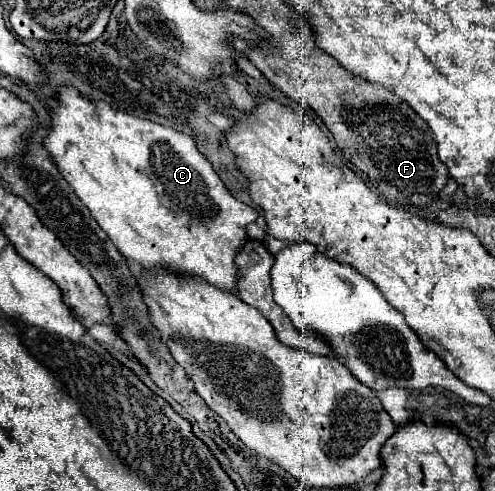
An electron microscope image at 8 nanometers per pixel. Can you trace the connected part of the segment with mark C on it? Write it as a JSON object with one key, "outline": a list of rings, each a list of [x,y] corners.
{"outline":[[[60,87],[58,93],[56,93],[56,103],[52,103],[48,111],[50,111],[50,123],[52,125],[50,125],[48,135],[44,137],[44,149],[48,151],[50,159],[56,163],[62,179],[72,187],[76,197],[80,197],[80,201],[88,207],[88,211],[96,219],[96,223],[102,227],[104,233],[108,233],[108,237],[112,239],[112,243],[116,243],[118,251],[124,257],[134,259],[144,267],[166,267],[170,271],[186,271],[188,275],[202,277],[202,279],[206,279],[208,283],[212,283],[216,287],[224,287],[224,291],[236,291],[238,275],[236,275],[234,257],[240,251],[240,247],[244,245],[244,241],[248,241],[248,235],[246,235],[246,229],[244,229],[246,223],[256,221],[258,211],[254,207],[250,207],[250,205],[240,203],[238,199],[234,199],[228,193],[228,189],[224,187],[220,177],[214,173],[210,161],[196,149],[196,145],[194,145],[190,135],[178,133],[178,131],[174,131],[170,127],[162,127],[158,123],[152,123],[152,121],[146,121],[146,119],[140,119],[140,117],[132,117],[132,115],[128,115],[124,111],[114,109],[112,105],[108,105],[104,101],[90,101],[80,91],[76,91],[74,87]]]}

